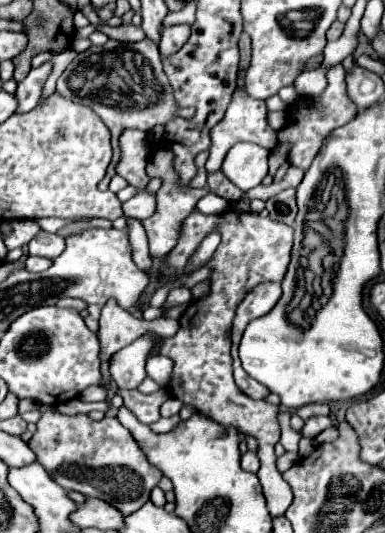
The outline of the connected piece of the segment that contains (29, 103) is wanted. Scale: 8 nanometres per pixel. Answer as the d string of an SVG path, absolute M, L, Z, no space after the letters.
M46 63L38 69L32 69L28 73L28 77L22 83L18 83L18 89L16 89L16 99L18 99L18 111L16 113L18 115L26 113L26 111L32 111L38 105L42 85L44 85L48 75L50 75L50 65Z

